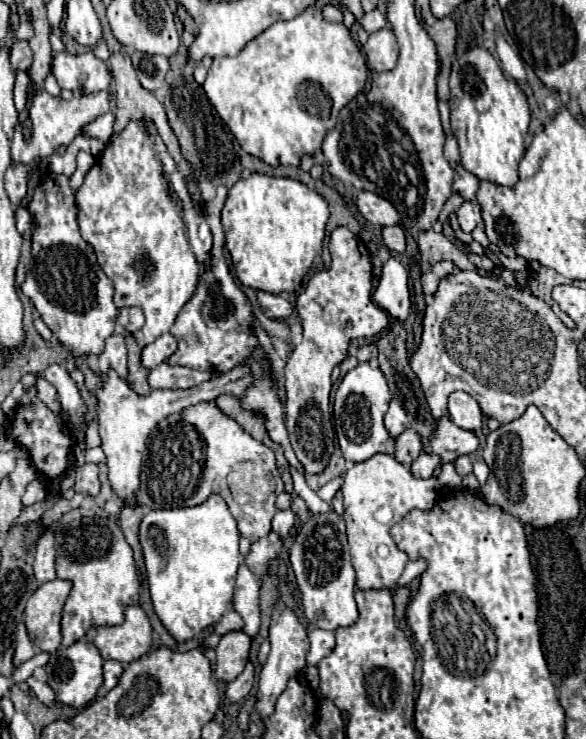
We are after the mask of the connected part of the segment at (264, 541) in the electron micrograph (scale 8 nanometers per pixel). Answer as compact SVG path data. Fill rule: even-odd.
M270 532L266 538L260 538L252 544L250 554L246 556L246 564L252 568L254 574L264 574L266 572L266 564L270 558L274 558L282 548L282 540Z

